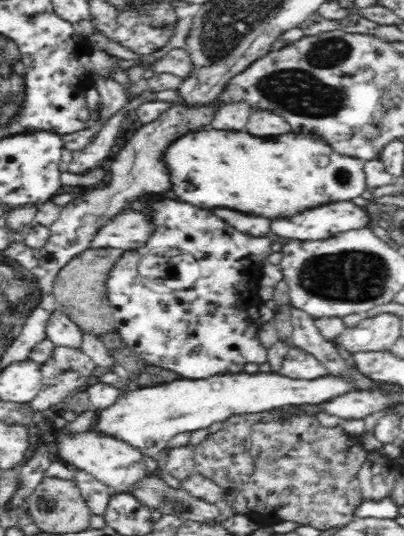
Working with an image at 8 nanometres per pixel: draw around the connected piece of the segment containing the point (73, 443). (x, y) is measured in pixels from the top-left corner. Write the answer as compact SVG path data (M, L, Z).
M83 432L73 438L60 438L56 435L55 444L61 458L74 464L76 468L87 471L109 488L115 488L119 494L132 494L139 490L143 480L152 476L147 468L145 455L138 448L131 447L130 444L122 443L120 440Z

